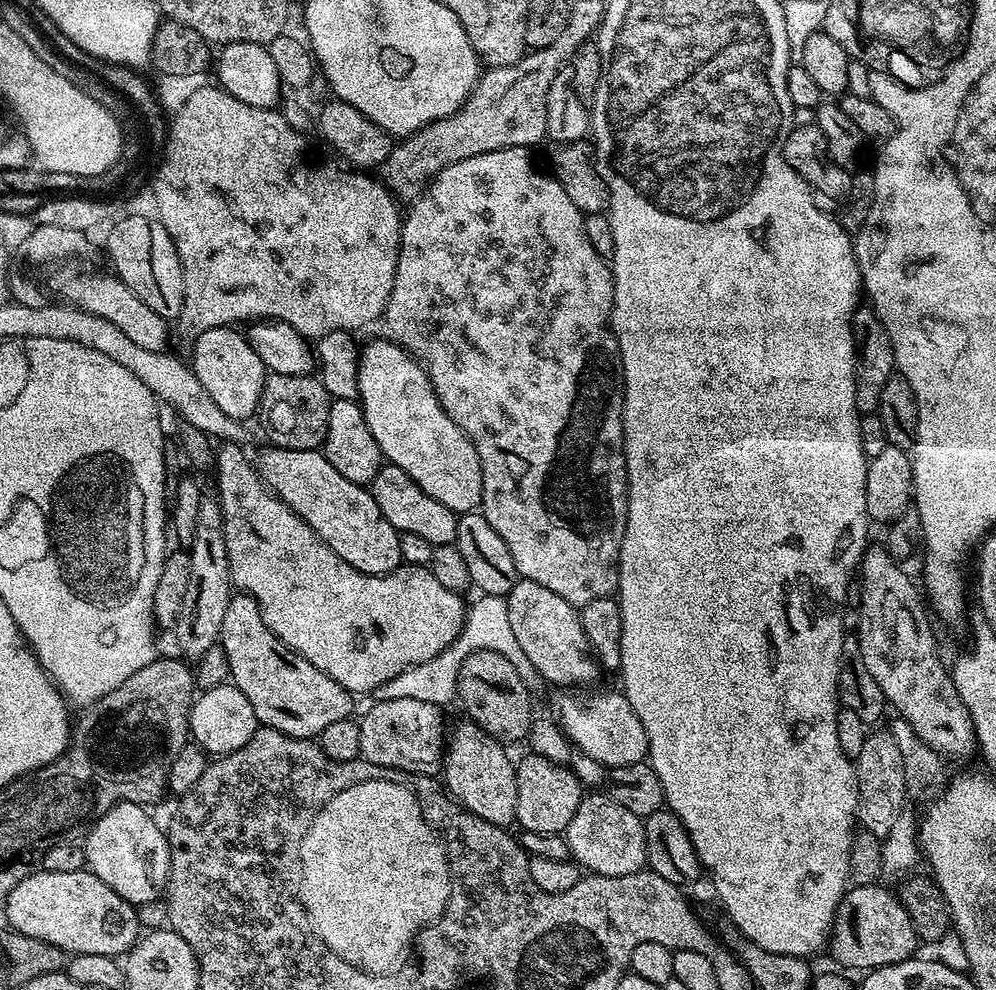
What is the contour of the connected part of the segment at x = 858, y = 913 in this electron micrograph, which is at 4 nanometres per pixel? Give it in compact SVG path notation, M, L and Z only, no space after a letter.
M858 884L849 887L848 891L840 899L836 908L836 918L832 922L830 933L830 949L832 956L840 964L848 968L864 968L863 970L879 970L888 964L901 964L903 960L913 959L912 952L918 945L918 937L915 932L914 923L911 922L911 915L904 908L899 895L891 896L887 887L875 884Z

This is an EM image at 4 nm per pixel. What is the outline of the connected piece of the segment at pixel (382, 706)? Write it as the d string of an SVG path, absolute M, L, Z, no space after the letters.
M394 698L393 700L376 700L373 703L373 708L365 714L364 717L359 717L358 723L360 725L360 756L365 760L374 762L383 768L396 768L402 772L419 773L421 776L436 776L441 771L444 757L446 755L446 728L444 732L444 716L441 705L431 704L430 702L418 702L415 698Z

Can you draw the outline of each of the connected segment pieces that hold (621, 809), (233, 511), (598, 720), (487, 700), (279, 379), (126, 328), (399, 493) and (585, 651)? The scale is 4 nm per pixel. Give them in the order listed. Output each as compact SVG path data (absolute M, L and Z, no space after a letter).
M607 794L585 795L581 799L574 818L570 818L566 839L571 859L589 873L597 876L621 876L645 871L648 859L644 821L641 817L630 814L626 806L618 806L618 802L614 802Z
M236 442L221 443L218 451L215 453L214 465L216 488L220 491L220 493L218 493L218 499L222 514L224 515L226 554L228 555L230 574L232 575L233 585L235 585L241 593L252 596L258 602L260 613L266 622L266 626L291 652L297 652L302 658L306 658L311 664L318 666L318 670L322 670L322 674L334 678L334 682L341 684L346 691L353 694L359 694L359 692L372 694L386 682L390 682L390 678L402 674L402 670L406 670L412 664L426 662L430 658L442 654L442 650L446 650L446 646L450 646L454 642L454 638L458 638L466 615L466 600L464 604L465 597L461 595L461 593L455 592L454 590L446 590L446 586L442 586L442 582L438 582L438 578L434 578L431 567L428 566L404 564L401 567L395 568L392 572L387 572L384 576L366 574L362 570L350 566L350 562L338 558L338 554L334 554L334 550L330 550L330 546L326 546L326 542L322 542L318 539L316 531L314 531L297 512L290 510L290 506L283 504L279 496L269 491L264 481L260 479L260 473L254 467L253 461L251 464L251 462L244 457L244 452L239 448L240 446L241 445Z
M623 691L600 692L597 696L590 697L585 704L576 696L560 696L556 700L556 712L565 736L579 751L581 748L590 759L605 764L605 769L611 770L618 766L642 764L647 761L646 730L638 714L634 714L634 706L630 706Z
M478 650L462 662L462 670L458 674L456 694L458 704L468 711L467 719L501 742L527 741L528 731L532 729L532 700L528 697L528 688L520 677L520 670L502 654Z
M274 372L265 375L258 416L259 419L264 419L264 432L272 439L269 441L275 447L316 450L323 445L326 430L330 427L332 402L326 386L322 386L315 375L299 376Z
M64 262L53 267L56 269L48 280L48 286L46 285L47 291L49 293L52 291L56 295L53 297L98 318L106 318L106 322L114 322L114 326L118 326L118 330L122 330L122 334L126 334L126 338L130 338L130 342L134 342L137 346L155 352L169 351L170 324L162 318L162 314L154 314L154 310L150 310L150 306L146 306L146 302L142 302L138 294L134 294L134 290L123 284L119 276L109 274L107 271L87 272L76 264L79 263Z
M387 462L381 463L378 474L372 479L370 491L374 502L378 502L378 510L382 510L386 522L390 522L397 532L418 534L433 546L455 544L458 534L457 513L442 506L442 502L430 498L430 494L426 494L426 490L422 490L422 486L418 486L418 482L406 474L406 470Z
M523 578L517 579L506 599L514 638L522 646L524 660L532 663L542 679L552 684L588 684L595 678L598 661L589 649L577 605L558 598L554 590L546 590L546 586Z

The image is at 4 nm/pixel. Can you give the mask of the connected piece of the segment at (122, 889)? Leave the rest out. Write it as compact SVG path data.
M125 800L106 810L102 818L88 830L88 835L83 837L84 862L87 871L94 873L106 886L110 886L126 902L134 906L142 903L154 902L165 895L170 874L170 846L163 827L156 825L156 820L151 816L149 809L143 804L126 802Z

